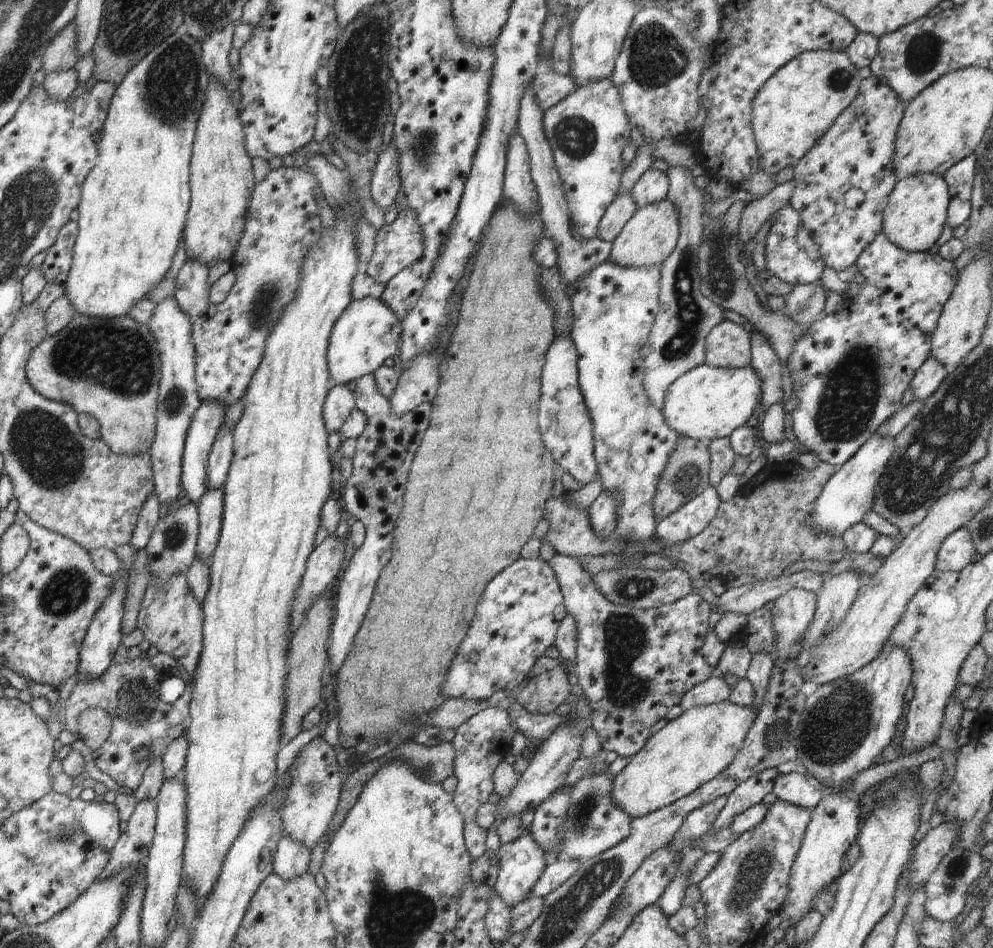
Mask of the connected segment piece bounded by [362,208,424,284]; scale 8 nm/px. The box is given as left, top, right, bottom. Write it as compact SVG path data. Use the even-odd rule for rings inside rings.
M408 208L407 210L402 210L402 212L399 211L398 218L394 222L384 224L377 232L374 254L370 258L370 263L366 264L362 271L368 274L368 277L380 282L380 284L387 284L398 272L402 272L408 264L418 260L422 252L424 252L424 246L422 246L420 226L416 222L416 214Z

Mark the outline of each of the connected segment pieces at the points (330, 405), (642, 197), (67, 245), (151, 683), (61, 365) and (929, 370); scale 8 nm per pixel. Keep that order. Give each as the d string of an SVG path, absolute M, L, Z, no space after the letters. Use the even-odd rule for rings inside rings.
M344 384L330 388L323 405L323 418L328 433L339 432L346 418L355 410L354 392Z
M650 168L634 187L631 194L634 202L638 207L652 204L652 202L660 202L667 198L669 192L669 178L661 170Z
M69 221L57 235L55 244L46 250L46 260L41 265L47 283L65 285L73 267L73 247L78 235L77 222Z
M158 653L154 658L148 658L145 655L140 655L134 660L129 659L124 663L113 663L108 666L108 669L103 674L100 674L100 678L92 678L92 680L78 680L72 694L70 694L65 704L65 729L70 731L75 736L78 736L78 717L86 708L100 708L106 710L112 718L112 730L111 734L102 744L99 750L93 752L94 764L98 767L100 772L107 774L116 782L119 787L130 788L132 791L136 791L138 786L142 783L144 770L148 769L150 762L154 758L164 757L164 752L168 750L170 742L176 740L178 736L182 736L182 732L186 731L186 723L189 721L189 708L190 700L192 698L193 690L193 676L190 676L184 668L180 665L178 660L172 658L165 653ZM168 675L180 675L182 676L185 684L185 692L174 702L173 704L166 704L160 700L160 694L158 694L158 686L160 682L165 680ZM142 748L150 749L150 753L144 757L141 761L137 760L137 752Z
M76 313L68 326L64 326L58 334L47 336L32 350L26 362L25 377L34 391L41 396L68 404L77 414L85 413L96 418L100 426L101 440L115 454L142 454L151 449L157 422L155 415L161 361L158 346L148 324L140 324L128 315L112 320L98 320Z
M932 357L928 358L916 372L910 386L914 401L925 402L944 382L948 372L949 369L940 366L940 362L936 362Z

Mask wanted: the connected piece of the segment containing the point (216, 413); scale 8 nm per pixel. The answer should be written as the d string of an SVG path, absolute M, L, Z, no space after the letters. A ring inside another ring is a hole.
M208 400L208 402L201 402L200 408L196 410L186 439L184 442L184 451L181 459L181 488L184 488L186 496L190 498L191 502L198 503L198 500L208 490L208 474L207 461L210 455L210 450L216 442L216 436L225 423L225 414L227 407L216 400Z

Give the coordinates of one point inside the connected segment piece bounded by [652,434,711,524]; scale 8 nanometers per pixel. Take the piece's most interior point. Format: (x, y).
(686, 475)

